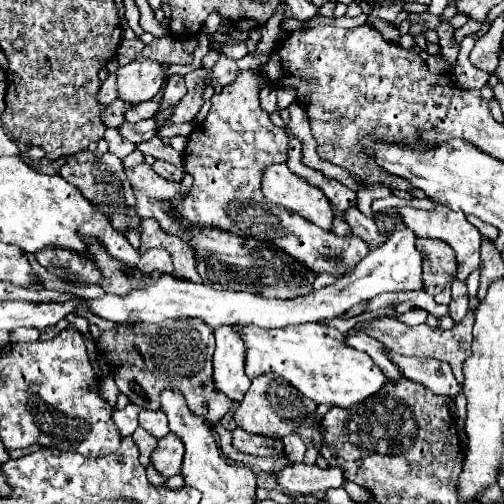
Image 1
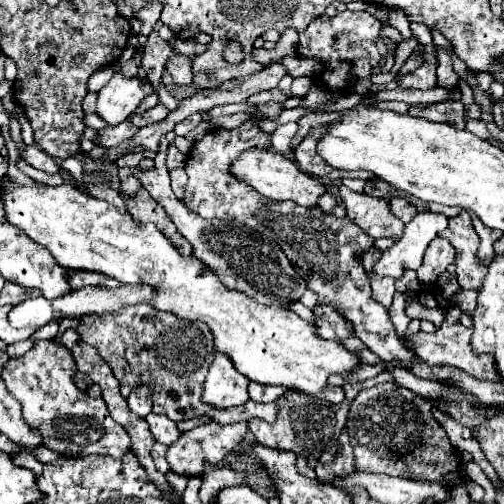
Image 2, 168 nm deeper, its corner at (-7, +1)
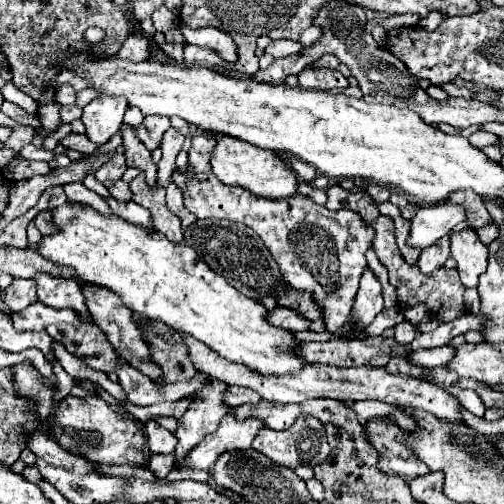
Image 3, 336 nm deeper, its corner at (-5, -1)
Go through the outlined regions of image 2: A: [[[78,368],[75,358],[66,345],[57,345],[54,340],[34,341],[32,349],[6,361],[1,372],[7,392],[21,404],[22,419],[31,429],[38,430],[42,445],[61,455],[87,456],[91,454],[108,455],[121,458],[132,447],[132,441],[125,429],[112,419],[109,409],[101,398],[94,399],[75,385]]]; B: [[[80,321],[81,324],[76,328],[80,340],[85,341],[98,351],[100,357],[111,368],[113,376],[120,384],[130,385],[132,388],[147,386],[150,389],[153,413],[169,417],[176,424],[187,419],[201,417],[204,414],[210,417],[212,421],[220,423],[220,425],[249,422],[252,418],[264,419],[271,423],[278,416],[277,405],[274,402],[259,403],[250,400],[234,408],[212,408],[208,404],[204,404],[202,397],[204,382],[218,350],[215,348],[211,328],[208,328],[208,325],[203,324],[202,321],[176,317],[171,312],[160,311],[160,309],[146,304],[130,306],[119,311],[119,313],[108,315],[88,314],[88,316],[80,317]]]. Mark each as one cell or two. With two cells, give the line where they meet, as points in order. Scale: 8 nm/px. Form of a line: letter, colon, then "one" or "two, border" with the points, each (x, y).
A: one
B: one

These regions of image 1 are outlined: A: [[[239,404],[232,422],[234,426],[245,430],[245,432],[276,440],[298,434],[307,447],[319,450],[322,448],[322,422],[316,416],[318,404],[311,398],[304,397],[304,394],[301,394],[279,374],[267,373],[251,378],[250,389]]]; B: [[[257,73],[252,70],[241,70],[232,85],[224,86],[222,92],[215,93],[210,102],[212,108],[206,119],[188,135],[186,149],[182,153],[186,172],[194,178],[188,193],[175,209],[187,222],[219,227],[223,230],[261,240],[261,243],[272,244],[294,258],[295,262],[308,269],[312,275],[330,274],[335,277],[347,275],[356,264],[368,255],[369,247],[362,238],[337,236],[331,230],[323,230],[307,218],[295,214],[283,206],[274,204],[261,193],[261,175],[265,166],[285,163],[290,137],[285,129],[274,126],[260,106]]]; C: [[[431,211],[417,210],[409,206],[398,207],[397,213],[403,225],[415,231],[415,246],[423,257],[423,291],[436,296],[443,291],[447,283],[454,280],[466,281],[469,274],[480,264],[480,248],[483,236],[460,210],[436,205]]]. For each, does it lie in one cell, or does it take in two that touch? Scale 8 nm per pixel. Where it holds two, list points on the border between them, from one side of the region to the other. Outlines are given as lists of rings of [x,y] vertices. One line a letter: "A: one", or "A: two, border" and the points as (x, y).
A: one
B: one
C: two, border (417, 237), (442, 240), (452, 250), (456, 260), (455, 279)

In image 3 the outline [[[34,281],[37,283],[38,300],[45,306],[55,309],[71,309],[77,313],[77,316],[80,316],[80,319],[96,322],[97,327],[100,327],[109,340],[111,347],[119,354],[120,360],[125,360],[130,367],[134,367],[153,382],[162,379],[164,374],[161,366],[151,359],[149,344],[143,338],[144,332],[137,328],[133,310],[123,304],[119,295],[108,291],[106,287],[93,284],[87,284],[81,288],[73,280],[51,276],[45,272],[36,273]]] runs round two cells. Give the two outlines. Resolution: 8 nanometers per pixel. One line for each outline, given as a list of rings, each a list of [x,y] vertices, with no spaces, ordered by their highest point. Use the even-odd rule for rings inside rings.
[[[36,273],[38,300],[45,306],[55,309],[71,309],[84,321],[91,321],[85,295],[78,283],[73,280],[51,276],[48,273]]]
[[[87,284],[82,288],[82,291],[92,316],[91,321],[96,322],[97,327],[100,327],[101,331],[103,331],[111,347],[119,354],[120,360],[125,360],[126,363],[129,363],[130,367],[134,367],[153,382],[160,381],[164,375],[163,371],[161,366],[158,366],[151,359],[149,344],[143,338],[144,332],[137,328],[133,310],[123,304],[119,295],[113,291],[108,291],[106,287]]]

